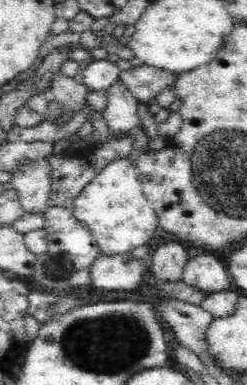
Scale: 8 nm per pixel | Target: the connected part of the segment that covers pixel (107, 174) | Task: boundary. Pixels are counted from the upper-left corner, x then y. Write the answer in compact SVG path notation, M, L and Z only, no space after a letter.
M130 157L109 162L73 202L76 220L91 230L102 255L131 253L136 246L146 245L159 225L158 215L143 193L137 166Z

